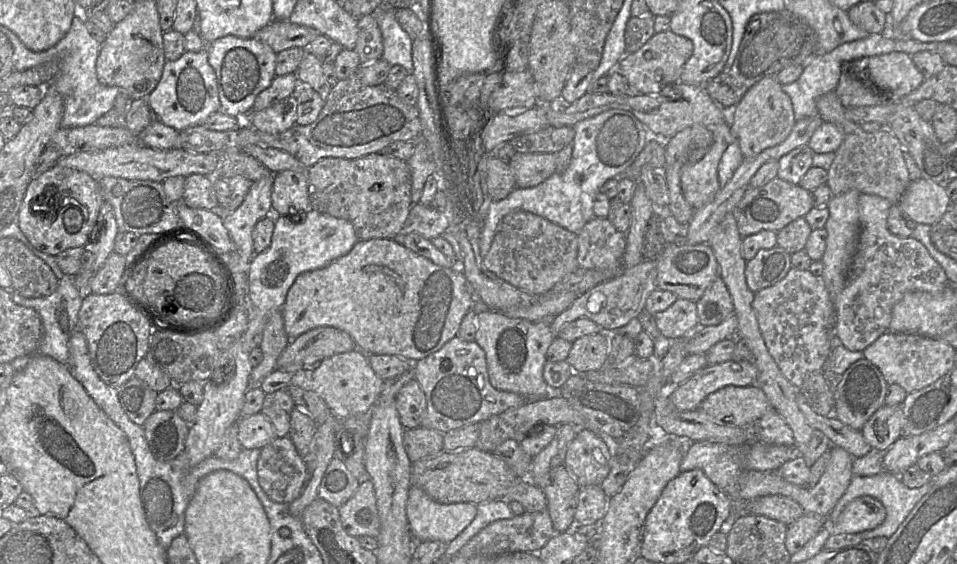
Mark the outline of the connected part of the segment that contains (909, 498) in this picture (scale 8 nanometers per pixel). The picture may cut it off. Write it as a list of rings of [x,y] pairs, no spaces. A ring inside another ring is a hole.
[[[881,472],[871,476],[853,476],[845,493],[838,500],[833,510],[827,516],[827,523],[835,523],[845,506],[848,505],[852,500],[857,497],[868,495],[878,499],[883,504],[886,510],[886,516],[884,521],[879,526],[872,530],[861,532],[860,536],[864,540],[876,537],[889,538],[896,532],[898,527],[906,519],[920,499],[929,491],[929,489],[930,482],[919,488],[908,488],[902,483],[898,475],[889,472]]]

